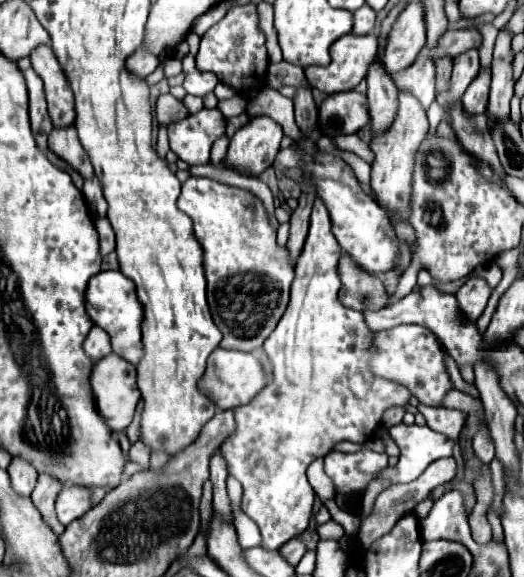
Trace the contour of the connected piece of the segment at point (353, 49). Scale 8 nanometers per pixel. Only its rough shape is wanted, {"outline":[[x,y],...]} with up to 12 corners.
{"outline":[[373,33],[339,37],[327,67],[305,67],[327,95],[355,89],[377,55]]}

